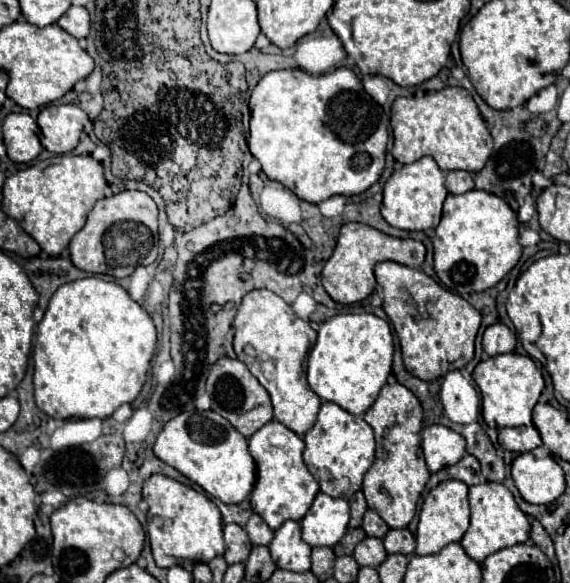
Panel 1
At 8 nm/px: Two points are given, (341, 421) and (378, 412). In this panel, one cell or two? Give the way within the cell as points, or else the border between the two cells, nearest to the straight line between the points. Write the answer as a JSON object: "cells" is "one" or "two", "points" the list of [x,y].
{"cells":"two","points":[[361,490],[364,476],[375,462],[375,436],[372,427],[364,420],[363,415]]}

